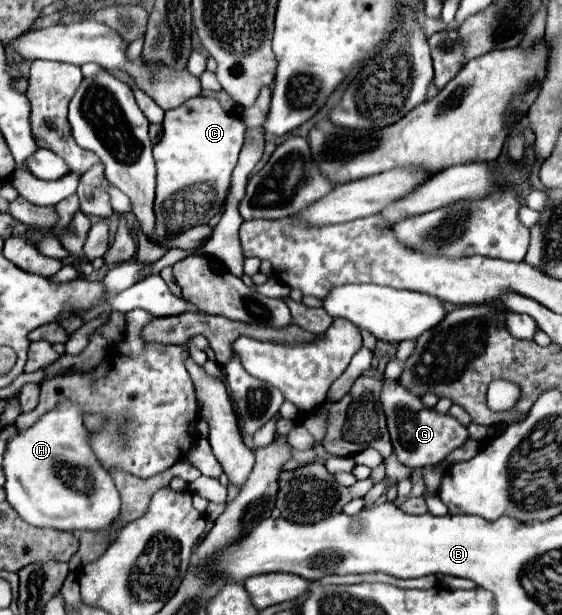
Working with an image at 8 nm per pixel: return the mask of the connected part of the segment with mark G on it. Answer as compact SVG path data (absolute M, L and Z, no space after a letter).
M384 380L380 402L386 414L388 432L392 438L398 460L408 468L424 468L442 462L454 448L468 440L468 430L456 418L438 414L434 408L426 408L422 398L400 384L400 380Z

